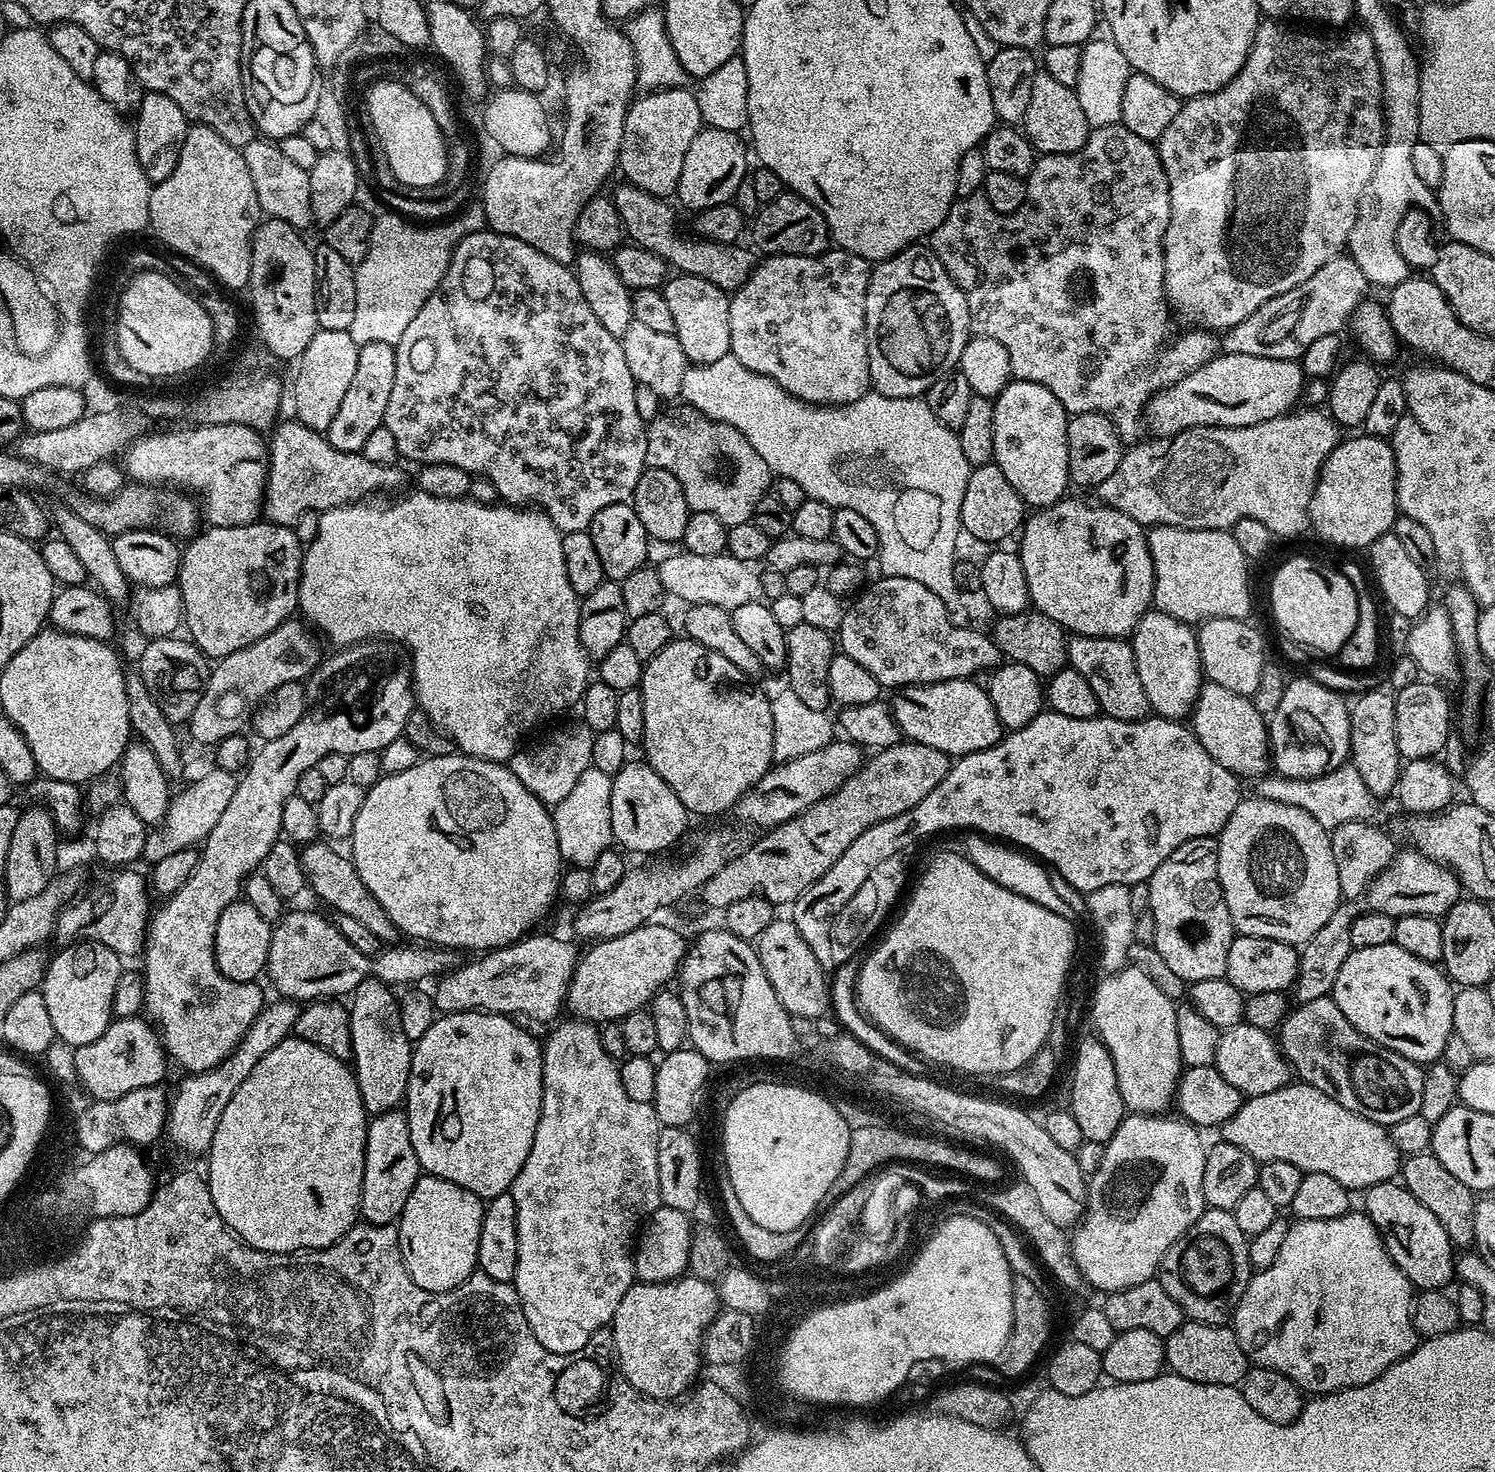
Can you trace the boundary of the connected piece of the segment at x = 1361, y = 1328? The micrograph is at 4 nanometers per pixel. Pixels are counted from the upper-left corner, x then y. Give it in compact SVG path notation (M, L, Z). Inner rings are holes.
M1349 1210L1344 1216L1325 1220L1296 1220L1289 1227L1282 1248L1278 1251L1274 1262L1253 1275L1252 1281L1246 1286L1230 1321L1230 1327L1236 1332L1238 1345L1255 1367L1285 1372L1290 1378L1290 1382L1294 1382L1300 1387L1301 1393L1304 1394L1323 1394L1338 1392L1342 1388L1366 1386L1377 1380L1384 1373L1385 1368L1394 1366L1399 1360L1406 1358L1406 1354L1413 1352L1418 1343L1418 1333L1412 1323L1414 1287L1408 1281L1406 1274L1391 1260L1391 1256L1385 1248L1384 1239L1374 1222L1363 1211L1356 1211Z

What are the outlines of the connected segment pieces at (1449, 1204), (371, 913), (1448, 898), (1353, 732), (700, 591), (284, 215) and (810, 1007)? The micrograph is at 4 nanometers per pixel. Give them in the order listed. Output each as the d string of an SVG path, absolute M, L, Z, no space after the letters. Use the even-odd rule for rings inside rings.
M1431 1150L1422 1154L1403 1157L1403 1176L1403 1186L1408 1188L1410 1194L1438 1218L1453 1245L1460 1250L1471 1249L1476 1243L1474 1236L1474 1210L1478 1199L1477 1193L1473 1192L1469 1186L1466 1186L1461 1179L1454 1178L1449 1170L1442 1166L1442 1162L1438 1160Z
M313 842L303 845L300 862L304 867L304 878L307 887L320 900L325 900L332 908L337 908L340 916L349 916L357 922L363 922L381 942L396 942L402 933L390 922L386 910L378 906L378 902L366 890L366 886L358 878L358 870L351 859L340 852L335 852L333 845L328 842Z
M1415 850L1397 851L1395 858L1374 878L1366 893L1367 911L1381 912L1390 917L1406 914L1426 914L1443 918L1462 898L1460 880L1451 868L1426 858Z
M1391 691L1364 692L1350 704L1350 765L1358 770L1372 797L1391 797L1400 777L1402 757L1394 734L1395 695Z
M682 550L674 558L655 565L655 569L665 593L671 599L673 596L676 600L685 600L688 606L705 604L731 610L765 599L761 573L753 565L727 554L690 554Z
M258 138L243 148L246 166L250 169L250 178L254 182L254 194L258 194L260 211L265 217L281 220L290 226L307 230L314 221L310 210L310 178L295 162L282 155L279 143L267 138Z
M777 918L762 930L758 941L758 951L762 970L778 994L778 1000L791 1017L818 1019L830 1012L830 980L827 980L826 969L814 958L814 950L806 946L806 938L798 934L798 926L788 918Z

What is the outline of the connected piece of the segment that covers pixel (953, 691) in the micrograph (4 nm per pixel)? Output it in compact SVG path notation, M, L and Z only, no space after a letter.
M971 678L899 689L890 707L901 735L913 744L934 746L934 750L942 750L950 758L994 746L1001 738L1002 725L987 691L976 682Z

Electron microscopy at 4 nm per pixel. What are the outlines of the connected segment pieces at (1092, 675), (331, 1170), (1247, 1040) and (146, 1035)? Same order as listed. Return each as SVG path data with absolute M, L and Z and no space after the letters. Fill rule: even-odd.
M1073 635L1068 642L1068 664L1090 682L1103 715L1119 720L1142 720L1149 715L1146 690L1142 690L1142 678L1138 678L1134 650L1127 639Z
M289 1038L278 1042L270 1054L266 1054L250 1070L250 1078L238 1086L238 1090L226 1102L226 1110L222 1110L222 1118L218 1118L218 1130L214 1130L212 1145L208 1147L208 1172L206 1179L210 1198L214 1202L214 1210L222 1218L222 1222L231 1232L236 1233L245 1244L263 1252L303 1252L325 1248L338 1242L357 1223L360 1216L360 1195L362 1194L362 1174L366 1162L366 1134L370 1113L364 1109L360 1087L356 1081L356 1073L345 1061L338 1059L334 1054L322 1050L314 1042Z
M1243 1022L1221 1031L1214 1066L1218 1074L1222 1074L1222 1078L1226 1078L1226 1082L1230 1082L1230 1086L1234 1086L1234 1090L1245 1097L1270 1094L1284 1088L1294 1076L1284 1055L1280 1053L1279 1043L1269 1033L1258 1030L1258 1026Z
M143 1015L113 1019L102 1038L77 1048L74 1054L79 1087L84 1087L93 1101L117 1100L122 1094L130 1094L130 1090L160 1084L168 1064L157 1029Z

